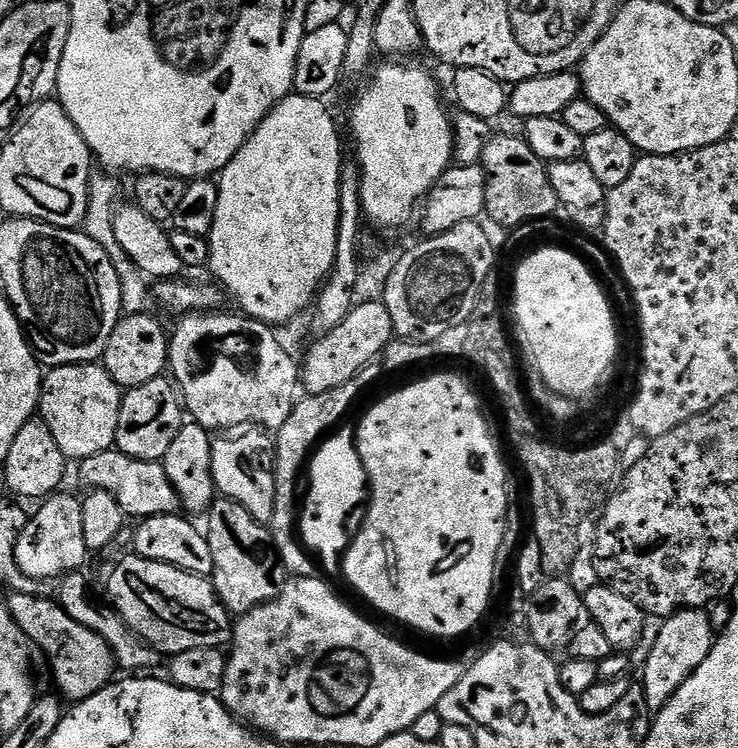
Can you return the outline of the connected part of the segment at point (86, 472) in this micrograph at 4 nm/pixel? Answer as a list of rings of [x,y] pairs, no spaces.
[[[109,450],[79,461],[78,468],[89,489],[101,488],[118,498],[118,506],[122,506],[125,517],[171,516],[180,508],[180,499],[170,478],[166,478],[163,463],[130,458],[118,450]]]

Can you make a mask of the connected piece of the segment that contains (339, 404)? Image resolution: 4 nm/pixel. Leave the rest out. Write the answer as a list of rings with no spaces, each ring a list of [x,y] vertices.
[[[393,338],[388,345],[385,346],[384,353],[380,355],[378,363],[373,362],[367,364],[361,372],[354,374],[354,378],[350,378],[350,382],[346,382],[340,388],[326,390],[317,396],[308,394],[303,398],[297,399],[295,406],[292,408],[290,418],[286,418],[286,422],[278,429],[274,436],[276,442],[277,493],[284,494],[284,492],[292,492],[295,490],[296,479],[298,479],[299,476],[301,479],[302,473],[306,468],[306,461],[313,455],[314,447],[320,441],[323,441],[325,437],[339,425],[336,423],[351,410],[352,403],[360,396],[360,391],[362,391],[367,384],[372,384],[379,378],[380,366],[384,367],[386,371],[392,372],[395,368],[423,365],[424,361],[420,356],[424,357],[426,362],[428,362],[428,348],[416,348],[419,342],[418,340]]]

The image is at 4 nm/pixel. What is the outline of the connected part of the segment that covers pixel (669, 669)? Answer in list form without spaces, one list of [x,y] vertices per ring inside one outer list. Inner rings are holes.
[[[683,608],[682,611],[667,617],[664,624],[656,632],[656,641],[648,652],[648,661],[644,664],[644,697],[649,709],[659,710],[666,706],[670,698],[694,674],[694,670],[702,664],[710,654],[714,643],[712,620],[707,611],[698,608]]]

